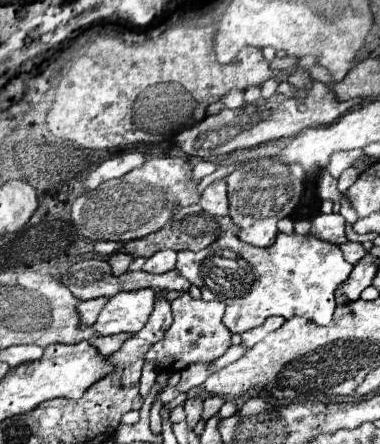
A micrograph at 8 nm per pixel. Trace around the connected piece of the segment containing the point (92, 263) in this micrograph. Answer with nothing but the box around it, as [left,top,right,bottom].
[61,259,191,301]

